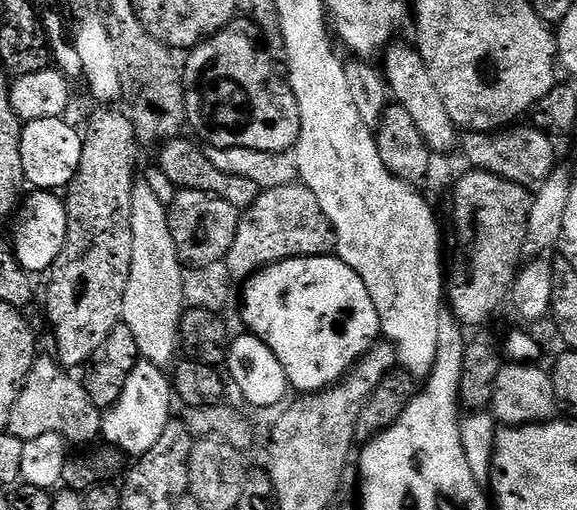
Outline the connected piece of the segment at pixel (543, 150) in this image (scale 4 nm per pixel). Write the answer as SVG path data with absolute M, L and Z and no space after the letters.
M521 126L484 132L466 130L461 137L461 151L474 170L489 171L516 183L539 185L548 179L559 163L553 137L542 128Z

